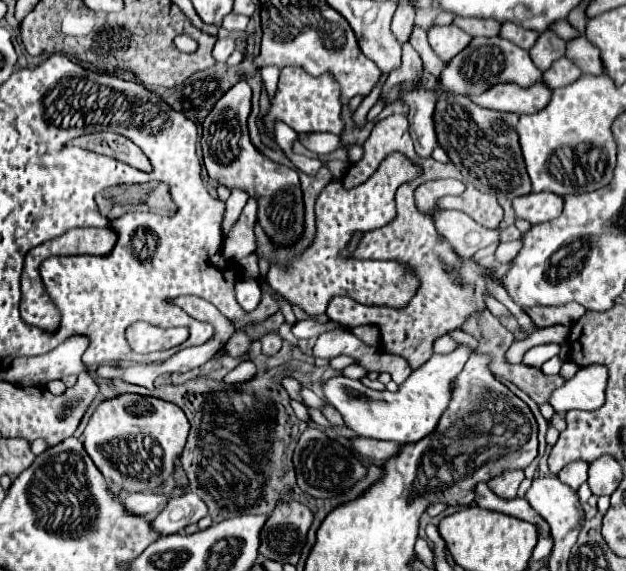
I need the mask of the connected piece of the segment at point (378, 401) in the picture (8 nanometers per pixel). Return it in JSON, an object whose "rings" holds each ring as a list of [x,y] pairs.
{"rings":[[[458,344],[450,354],[434,354],[418,370],[412,370],[412,374],[404,380],[398,392],[388,392],[388,390],[378,392],[366,388],[360,380],[346,378],[342,374],[322,382],[322,392],[326,402],[340,412],[344,424],[358,436],[392,440],[398,444],[418,442],[436,428],[438,418],[442,416],[442,412],[448,408],[450,402],[450,384],[462,372],[472,352],[474,350],[468,344]]]}

